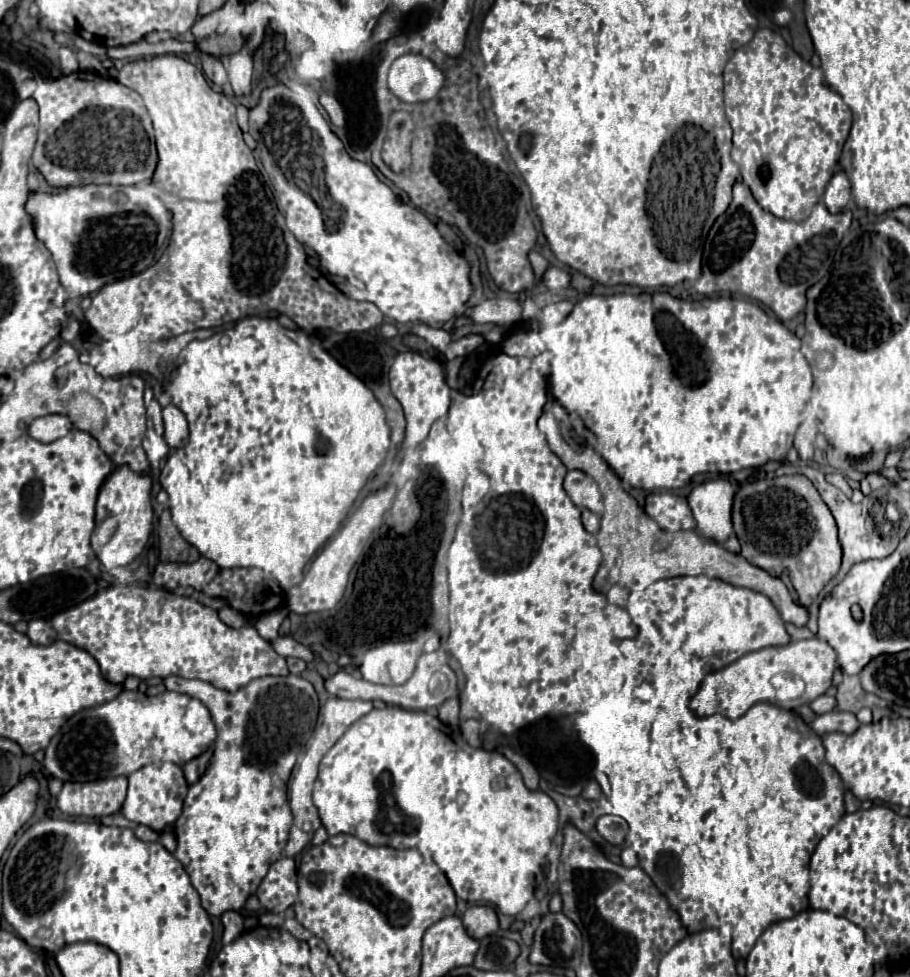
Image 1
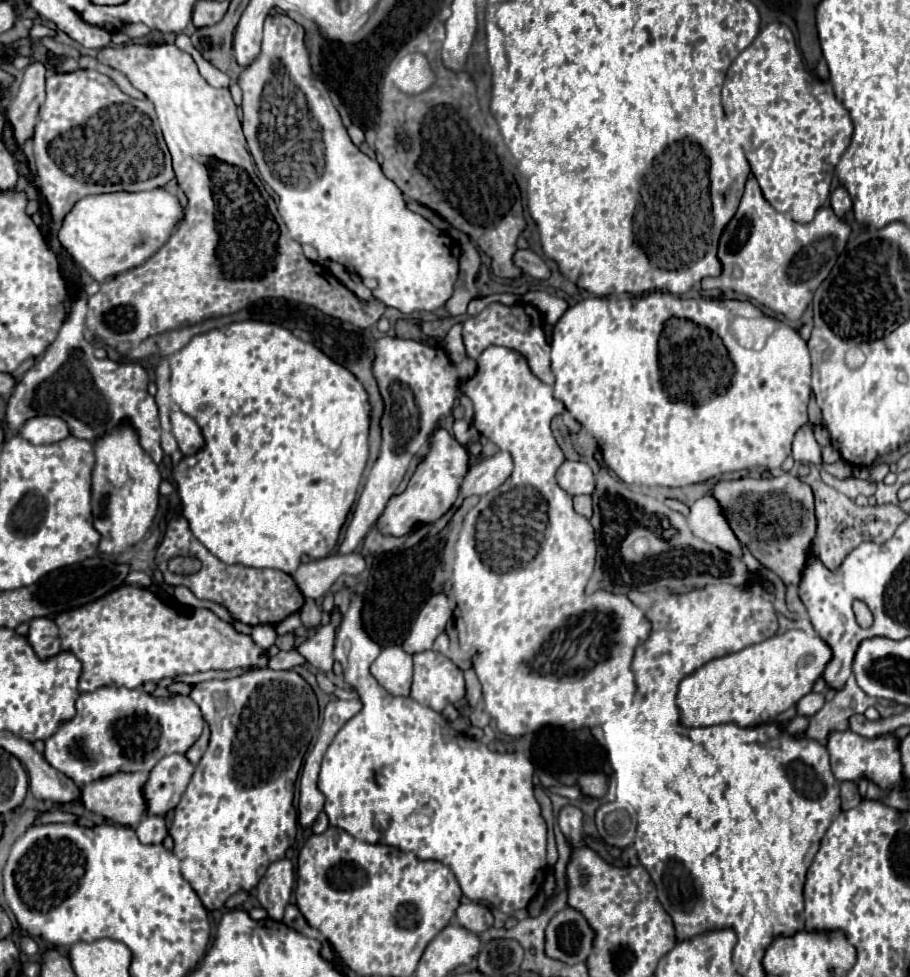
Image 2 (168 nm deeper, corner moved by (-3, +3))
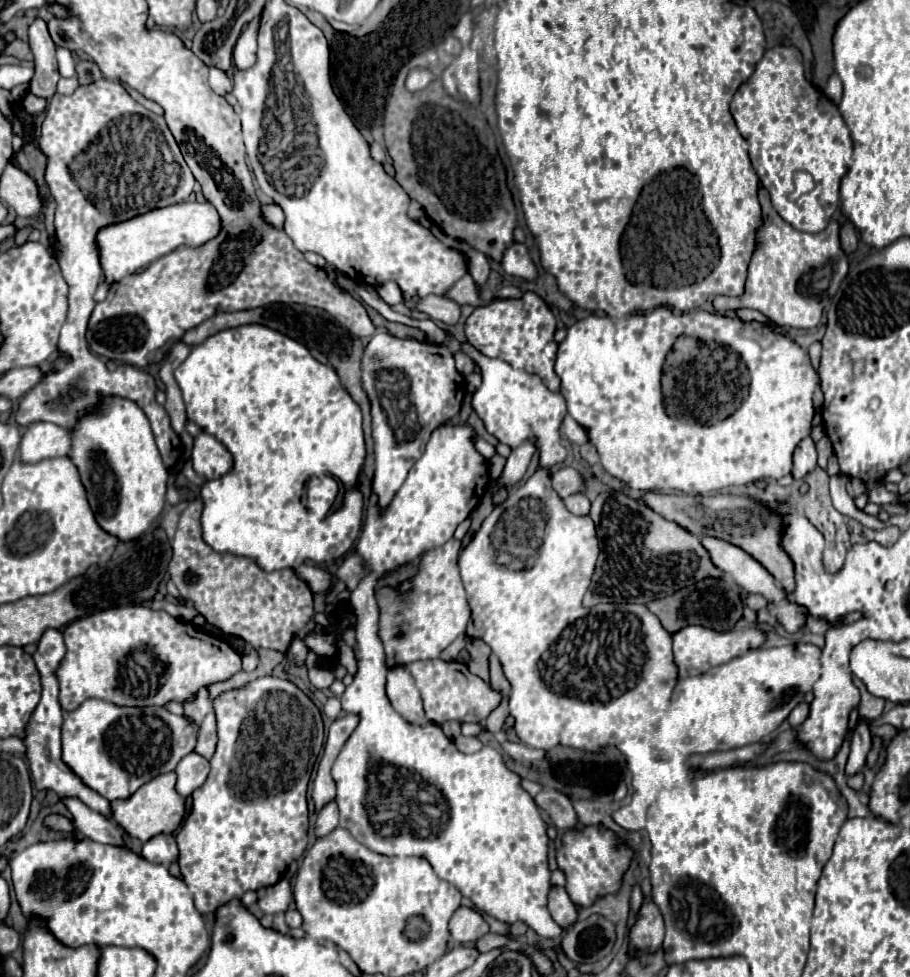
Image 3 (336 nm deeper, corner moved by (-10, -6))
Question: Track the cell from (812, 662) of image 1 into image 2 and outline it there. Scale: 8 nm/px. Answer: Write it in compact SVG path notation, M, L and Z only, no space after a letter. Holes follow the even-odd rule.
M790 629L762 643L744 647L738 653L712 659L678 685L676 705L680 709L680 725L708 727L736 723L738 727L758 727L774 721L776 715L812 691L814 681L822 677L830 659L832 649L818 635L808 635L800 629Z

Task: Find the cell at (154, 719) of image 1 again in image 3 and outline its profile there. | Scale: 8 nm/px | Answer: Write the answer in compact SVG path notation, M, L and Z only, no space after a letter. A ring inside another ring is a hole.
M85 700L73 712L63 714L63 728L61 728L61 744L63 744L63 762L95 792L99 792L107 800L115 798L129 798L139 786L153 780L159 774L171 772L177 762L191 754L197 744L199 724L191 722L185 716L171 714L165 708L129 708L117 706L105 700Z

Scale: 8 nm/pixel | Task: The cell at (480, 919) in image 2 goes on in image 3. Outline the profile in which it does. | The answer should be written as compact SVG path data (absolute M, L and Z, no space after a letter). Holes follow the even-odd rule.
M461 906L449 922L449 932L455 942L471 944L489 932L489 924L477 910Z

